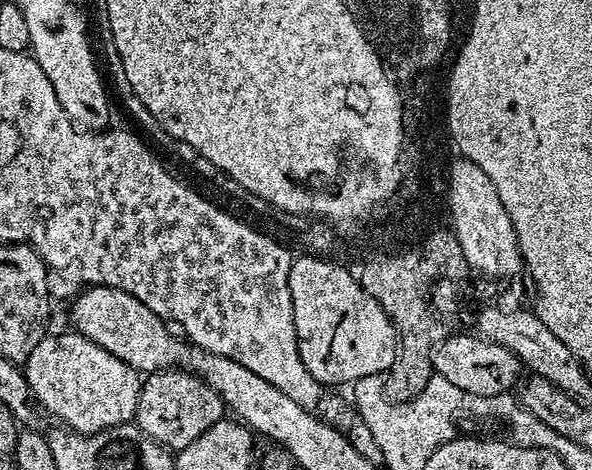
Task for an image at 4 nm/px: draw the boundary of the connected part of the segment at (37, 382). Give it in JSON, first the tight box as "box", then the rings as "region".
{"box":[23,332,141,434],"region":[[[75,332],[68,334],[49,333],[30,352],[27,362],[23,363],[24,375],[32,389],[32,397],[48,414],[57,418],[57,423],[78,434],[97,434],[106,428],[114,428],[131,423],[136,417],[136,405],[140,395],[141,375],[130,369],[118,356],[110,356],[106,348],[98,348],[86,336]]]}

